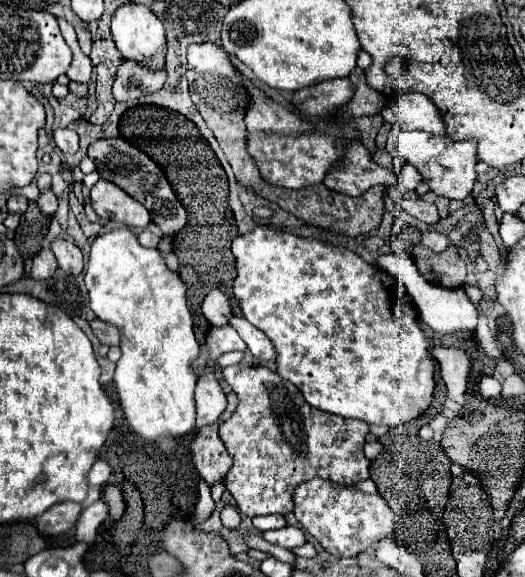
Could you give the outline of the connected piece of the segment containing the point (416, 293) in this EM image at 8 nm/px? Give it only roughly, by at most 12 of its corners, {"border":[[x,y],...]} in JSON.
{"border":[[408,252],[378,256],[418,316],[438,334],[474,332],[464,286],[430,284]]}

